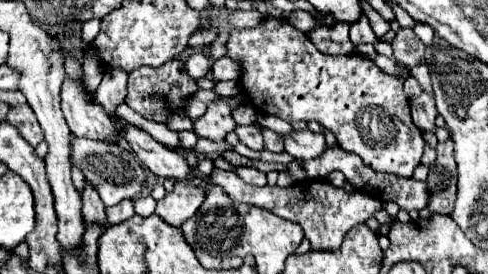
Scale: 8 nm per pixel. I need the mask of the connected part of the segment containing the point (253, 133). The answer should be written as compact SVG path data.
M247 125L247 127L237 127L235 133L239 135L239 141L245 143L247 147L251 147L253 151L263 151L265 143L263 143L263 135L261 129L257 125Z

